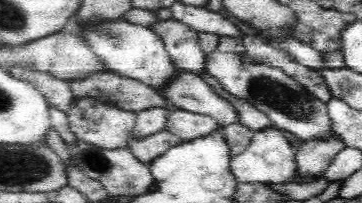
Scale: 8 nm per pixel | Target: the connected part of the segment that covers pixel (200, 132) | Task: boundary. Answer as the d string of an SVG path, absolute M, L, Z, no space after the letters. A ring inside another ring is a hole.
M182 109L172 110L168 116L166 129L181 137L183 141L213 136L222 132L222 126L211 116L194 114Z

